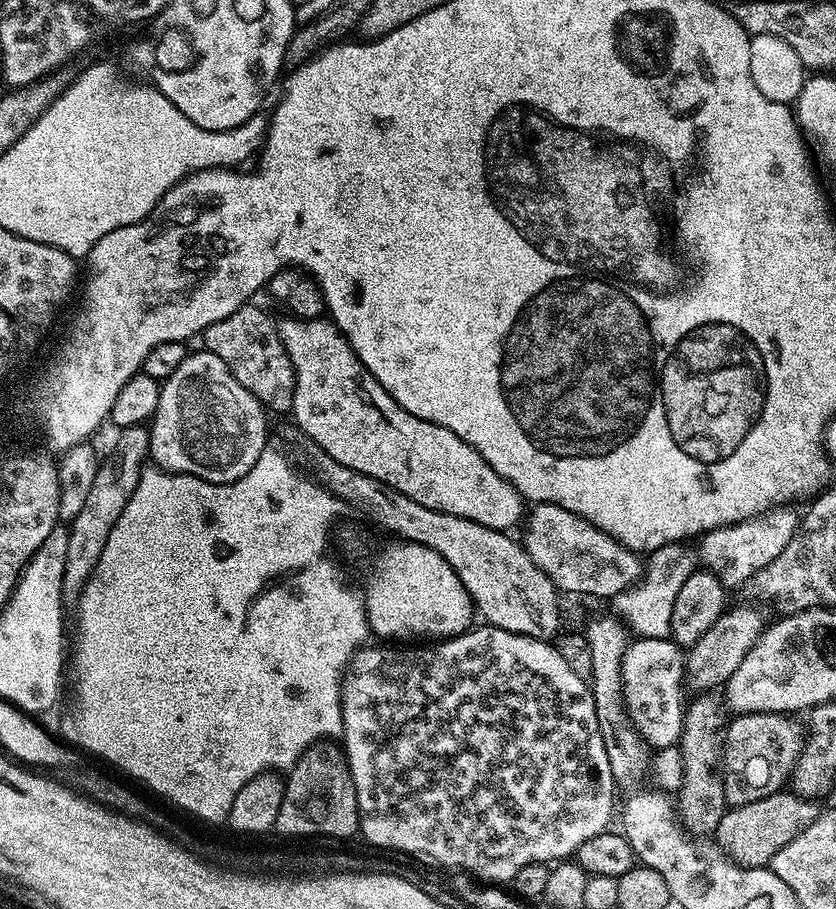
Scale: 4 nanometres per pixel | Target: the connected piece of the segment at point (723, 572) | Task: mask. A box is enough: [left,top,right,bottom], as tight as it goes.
[698,504,799,590]

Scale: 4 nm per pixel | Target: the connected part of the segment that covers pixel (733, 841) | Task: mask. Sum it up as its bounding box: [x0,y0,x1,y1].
[714,790,817,868]

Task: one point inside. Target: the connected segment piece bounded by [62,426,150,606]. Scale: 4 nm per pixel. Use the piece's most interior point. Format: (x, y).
(117, 478)

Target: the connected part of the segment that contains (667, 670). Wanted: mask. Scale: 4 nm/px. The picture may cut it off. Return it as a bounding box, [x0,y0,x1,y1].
[622,638,686,750]

